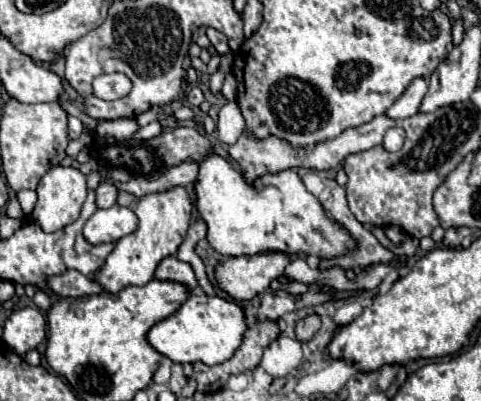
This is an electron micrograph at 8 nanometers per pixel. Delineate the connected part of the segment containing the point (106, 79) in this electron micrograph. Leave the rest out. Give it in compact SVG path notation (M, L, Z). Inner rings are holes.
M101 74L93 80L93 90L103 100L117 100L127 96L131 88L131 80L125 74Z

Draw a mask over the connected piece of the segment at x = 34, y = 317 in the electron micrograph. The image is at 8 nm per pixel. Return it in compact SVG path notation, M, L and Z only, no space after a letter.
M19 308L3 324L3 342L19 356L35 350L45 340L45 316L37 308Z

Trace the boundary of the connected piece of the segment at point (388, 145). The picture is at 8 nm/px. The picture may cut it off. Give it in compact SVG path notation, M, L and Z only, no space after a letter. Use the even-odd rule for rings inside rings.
M393 126L389 128L389 132L385 134L385 140L383 140L383 148L387 152L397 152L401 150L401 144L405 140L405 130L401 126Z

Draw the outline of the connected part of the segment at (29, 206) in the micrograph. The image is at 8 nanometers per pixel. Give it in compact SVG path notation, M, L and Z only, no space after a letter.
M19 190L17 192L17 198L19 198L19 204L23 208L23 214L29 216L35 208L35 202L37 202L37 194L33 190Z

